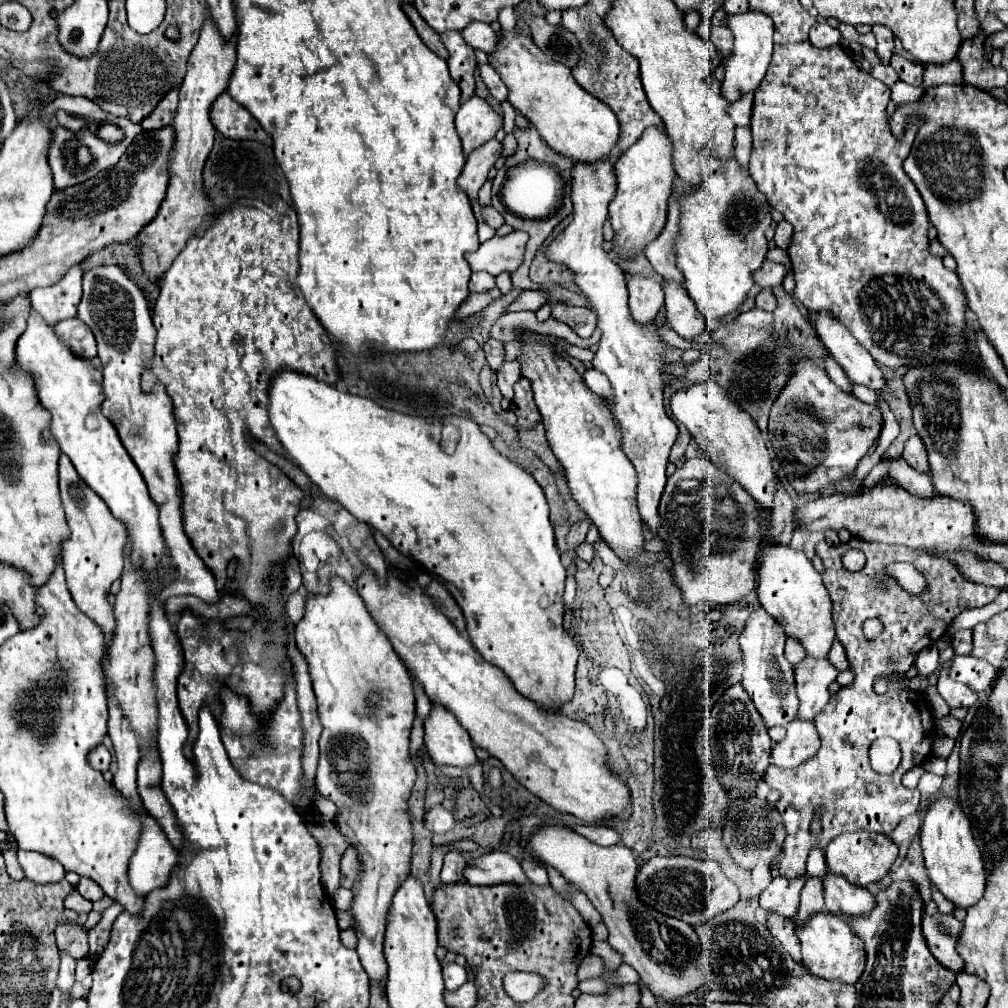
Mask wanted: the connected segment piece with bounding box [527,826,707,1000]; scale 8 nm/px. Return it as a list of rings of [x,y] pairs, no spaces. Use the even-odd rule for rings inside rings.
[[[545,826],[531,836],[527,850],[533,858],[557,868],[565,880],[577,884],[587,894],[609,928],[609,944],[623,954],[623,962],[639,972],[641,982],[647,984],[657,998],[677,1000],[707,984],[707,976],[699,960],[701,940],[693,926],[659,914],[637,900],[635,876],[639,866],[629,848],[621,844],[603,848],[573,830]]]

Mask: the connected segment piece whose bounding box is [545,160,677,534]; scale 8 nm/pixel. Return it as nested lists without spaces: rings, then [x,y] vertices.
[[[601,160],[601,164],[573,164],[571,170],[571,200],[573,200],[573,220],[571,224],[545,248],[545,256],[553,262],[565,264],[575,272],[575,282],[579,290],[589,300],[589,308],[597,314],[597,326],[603,336],[597,344],[593,358],[593,368],[603,372],[613,388],[615,404],[611,406],[623,434],[623,452],[637,470],[637,506],[643,524],[657,534],[661,528],[661,518],[657,512],[663,488],[665,488],[665,466],[669,460],[669,448],[677,438],[677,426],[667,416],[663,404],[663,340],[655,334],[655,324],[637,324],[627,306],[627,286],[621,268],[611,262],[603,250],[603,222],[607,220],[607,206],[615,196],[615,172],[611,160]]]

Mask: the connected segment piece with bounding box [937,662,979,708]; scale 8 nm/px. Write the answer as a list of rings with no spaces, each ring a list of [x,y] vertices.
[[[945,662],[941,666],[941,672],[939,672],[939,680],[937,680],[937,692],[945,698],[945,702],[951,706],[951,708],[959,708],[959,706],[973,706],[975,700],[979,698],[975,692],[969,690],[969,686],[961,684],[961,682],[953,682],[949,678],[949,662]]]

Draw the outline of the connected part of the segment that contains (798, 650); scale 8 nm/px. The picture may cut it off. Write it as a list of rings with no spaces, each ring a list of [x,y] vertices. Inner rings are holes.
[[[787,638],[787,644],[785,644],[785,658],[787,658],[789,664],[795,668],[795,666],[805,658],[805,650],[801,648],[799,642],[795,642],[793,638]]]

